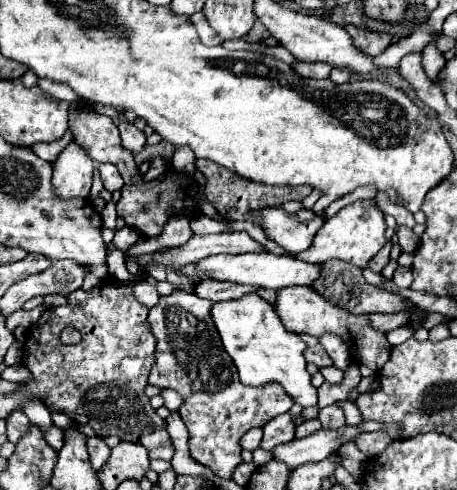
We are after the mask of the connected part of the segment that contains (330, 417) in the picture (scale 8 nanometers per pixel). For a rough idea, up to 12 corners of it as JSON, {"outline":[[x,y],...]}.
{"outline":[[338,404],[320,410],[322,428],[342,428],[344,410]]}

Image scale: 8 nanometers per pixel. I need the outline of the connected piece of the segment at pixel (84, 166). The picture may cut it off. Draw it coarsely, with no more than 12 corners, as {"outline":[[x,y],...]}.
{"outline":[[76,142],[54,160],[58,198],[90,198],[94,160]]}

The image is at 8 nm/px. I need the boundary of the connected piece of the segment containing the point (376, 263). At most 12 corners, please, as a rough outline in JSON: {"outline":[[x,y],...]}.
{"outline":[[392,242],[384,244],[382,250],[368,262],[372,272],[380,270],[390,260]]}

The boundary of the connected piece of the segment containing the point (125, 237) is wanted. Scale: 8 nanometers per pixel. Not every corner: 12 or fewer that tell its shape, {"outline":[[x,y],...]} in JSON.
{"outline":[[124,226],[116,232],[114,244],[128,250],[138,238],[134,228]]}

